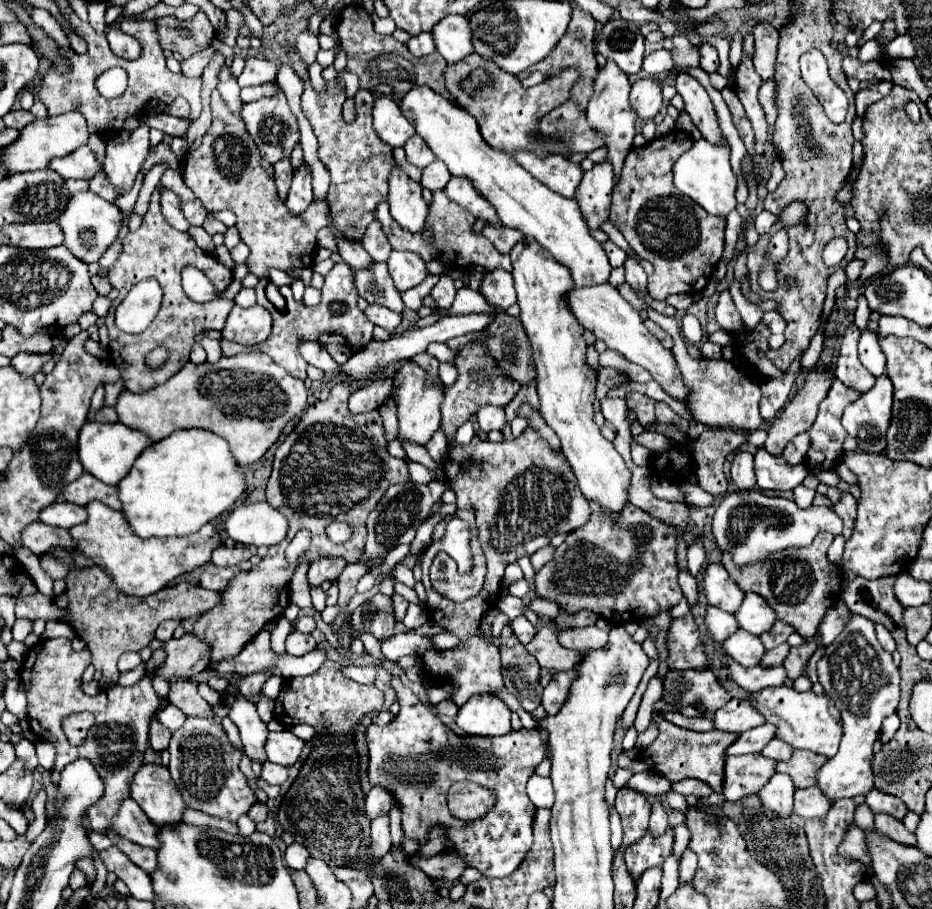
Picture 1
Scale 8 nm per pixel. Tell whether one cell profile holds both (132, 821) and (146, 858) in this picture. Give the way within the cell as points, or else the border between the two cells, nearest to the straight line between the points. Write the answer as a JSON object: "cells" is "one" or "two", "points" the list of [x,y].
{"cells":"two","points":[[119,838],[127,839],[128,841],[132,841],[132,843],[135,843],[136,845],[141,845],[142,847],[149,847],[150,849],[157,850]]}

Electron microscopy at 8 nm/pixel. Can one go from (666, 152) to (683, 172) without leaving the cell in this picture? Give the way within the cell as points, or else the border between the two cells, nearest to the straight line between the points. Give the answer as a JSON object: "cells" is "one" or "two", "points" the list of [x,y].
{"cells":"two","points":[[693,141],[692,147],[683,155],[680,155],[674,163],[672,169],[673,184],[681,194],[690,197],[692,201],[703,207]]}

